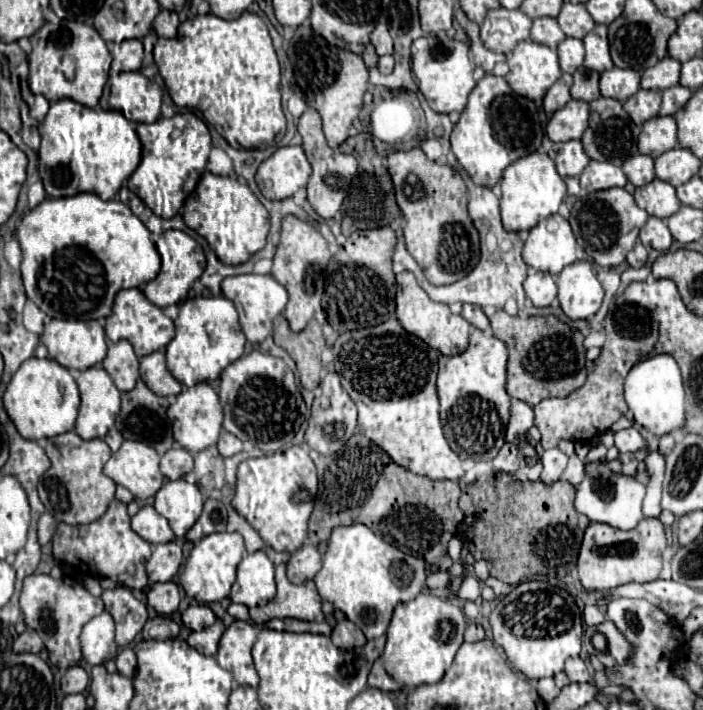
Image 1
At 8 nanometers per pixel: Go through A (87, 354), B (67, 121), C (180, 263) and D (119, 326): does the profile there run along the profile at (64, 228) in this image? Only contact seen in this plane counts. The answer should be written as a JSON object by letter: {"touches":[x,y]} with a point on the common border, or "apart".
{"A":{"touches":[74,319]},"B":{"touches":[81,193]},"C":{"touches":[160,260]},"D":{"touches":[114,298]}}

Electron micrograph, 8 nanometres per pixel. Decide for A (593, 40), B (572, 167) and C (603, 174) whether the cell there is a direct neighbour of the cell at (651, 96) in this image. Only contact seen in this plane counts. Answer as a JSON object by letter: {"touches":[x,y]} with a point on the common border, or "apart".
{"A":"apart","B":"apart","C":"apart"}

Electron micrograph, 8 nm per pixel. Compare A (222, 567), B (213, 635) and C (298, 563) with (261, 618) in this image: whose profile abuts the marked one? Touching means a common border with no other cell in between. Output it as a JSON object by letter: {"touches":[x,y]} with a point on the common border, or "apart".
{"A":"apart","B":"apart","C":{"touches":[290,580]}}

